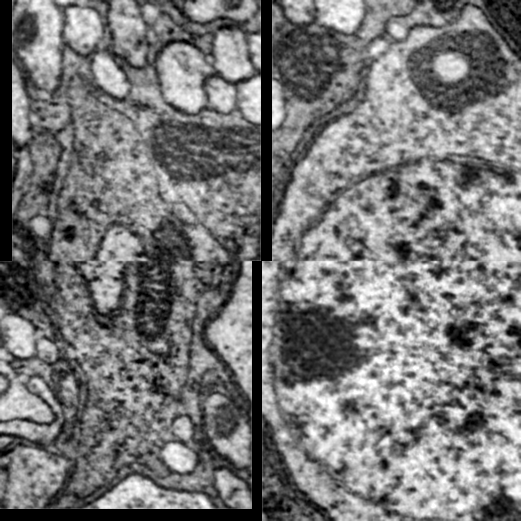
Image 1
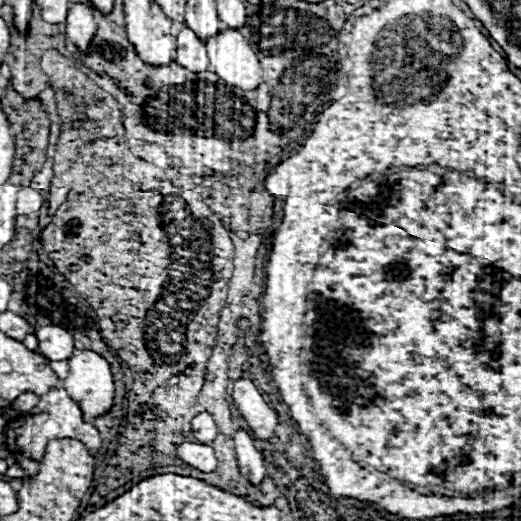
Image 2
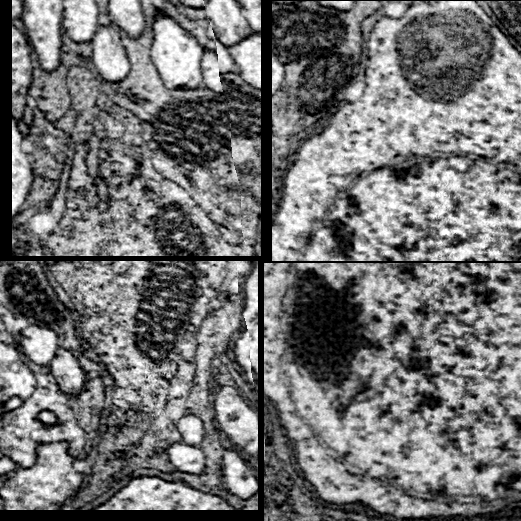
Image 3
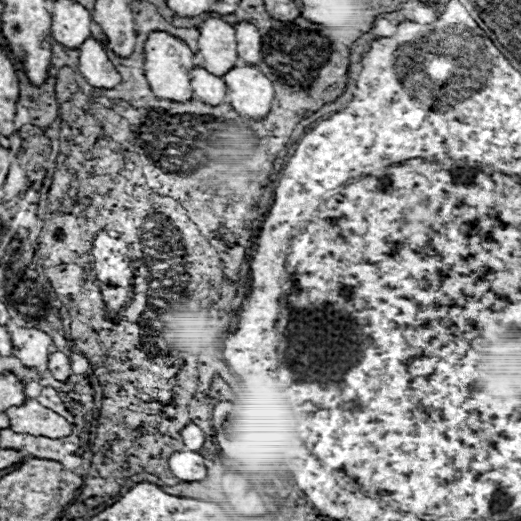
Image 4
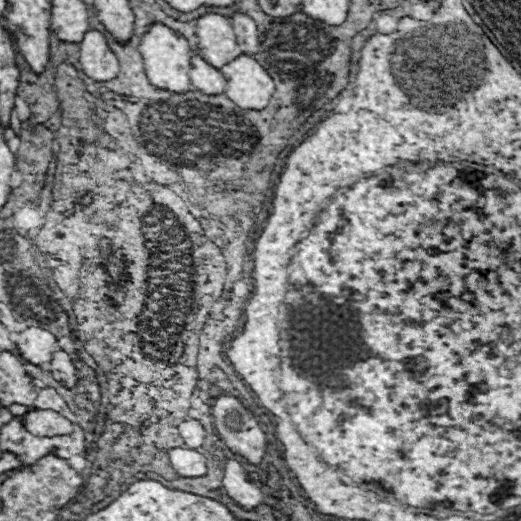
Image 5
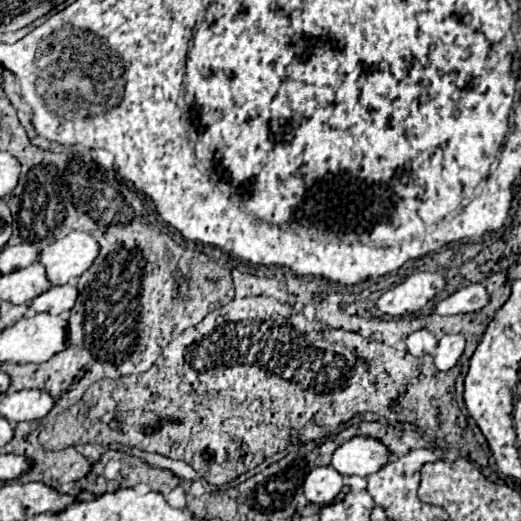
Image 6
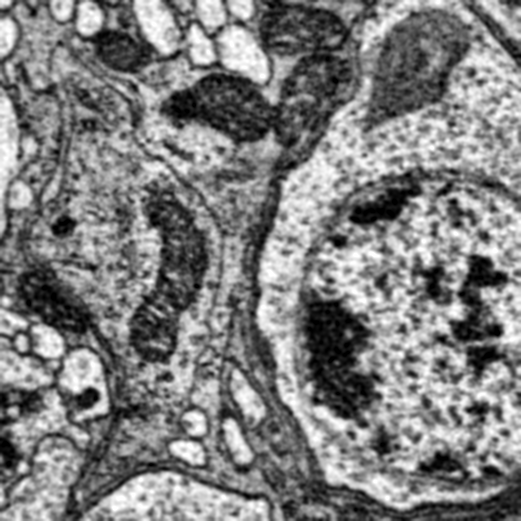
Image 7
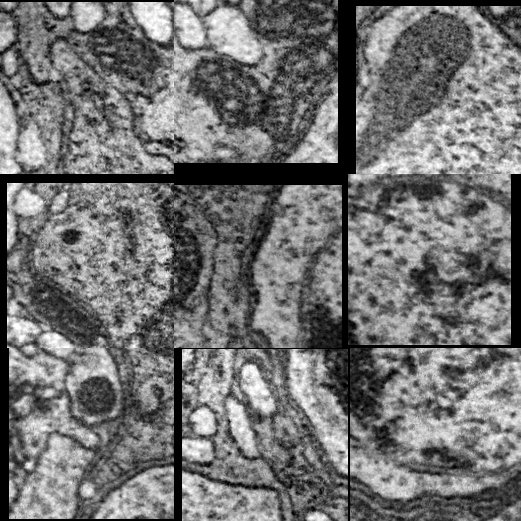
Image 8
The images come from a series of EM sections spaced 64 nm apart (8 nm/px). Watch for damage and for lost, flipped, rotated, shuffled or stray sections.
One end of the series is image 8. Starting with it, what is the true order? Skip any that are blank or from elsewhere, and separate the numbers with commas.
8, 7, 2, 6, 3, 5, 4, 1

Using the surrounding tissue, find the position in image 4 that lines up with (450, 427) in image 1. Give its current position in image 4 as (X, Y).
(449, 428)

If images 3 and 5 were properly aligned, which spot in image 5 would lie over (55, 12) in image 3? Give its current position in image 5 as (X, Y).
(42, 7)

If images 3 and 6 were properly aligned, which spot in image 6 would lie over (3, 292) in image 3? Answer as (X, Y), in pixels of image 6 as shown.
(269, 518)

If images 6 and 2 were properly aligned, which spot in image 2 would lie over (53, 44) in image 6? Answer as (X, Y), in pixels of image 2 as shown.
(447, 32)

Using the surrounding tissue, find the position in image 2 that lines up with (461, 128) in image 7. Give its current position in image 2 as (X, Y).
(451, 126)

